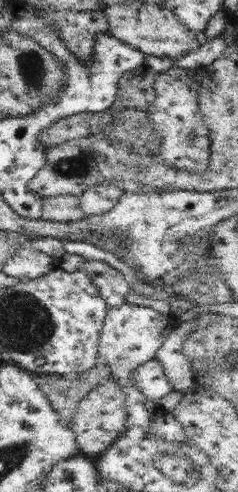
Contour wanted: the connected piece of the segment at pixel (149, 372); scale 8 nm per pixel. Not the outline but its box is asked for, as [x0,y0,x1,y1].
[134,358,174,404]

